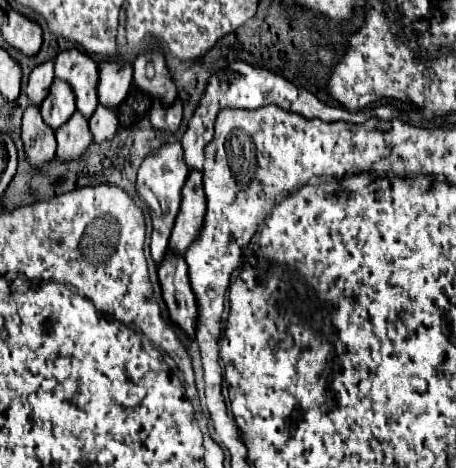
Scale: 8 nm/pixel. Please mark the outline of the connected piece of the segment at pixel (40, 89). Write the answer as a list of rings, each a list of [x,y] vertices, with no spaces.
[[[54,61],[40,63],[40,65],[30,73],[30,79],[28,79],[26,93],[28,93],[30,103],[40,105],[40,103],[46,99],[52,81],[54,81]]]

